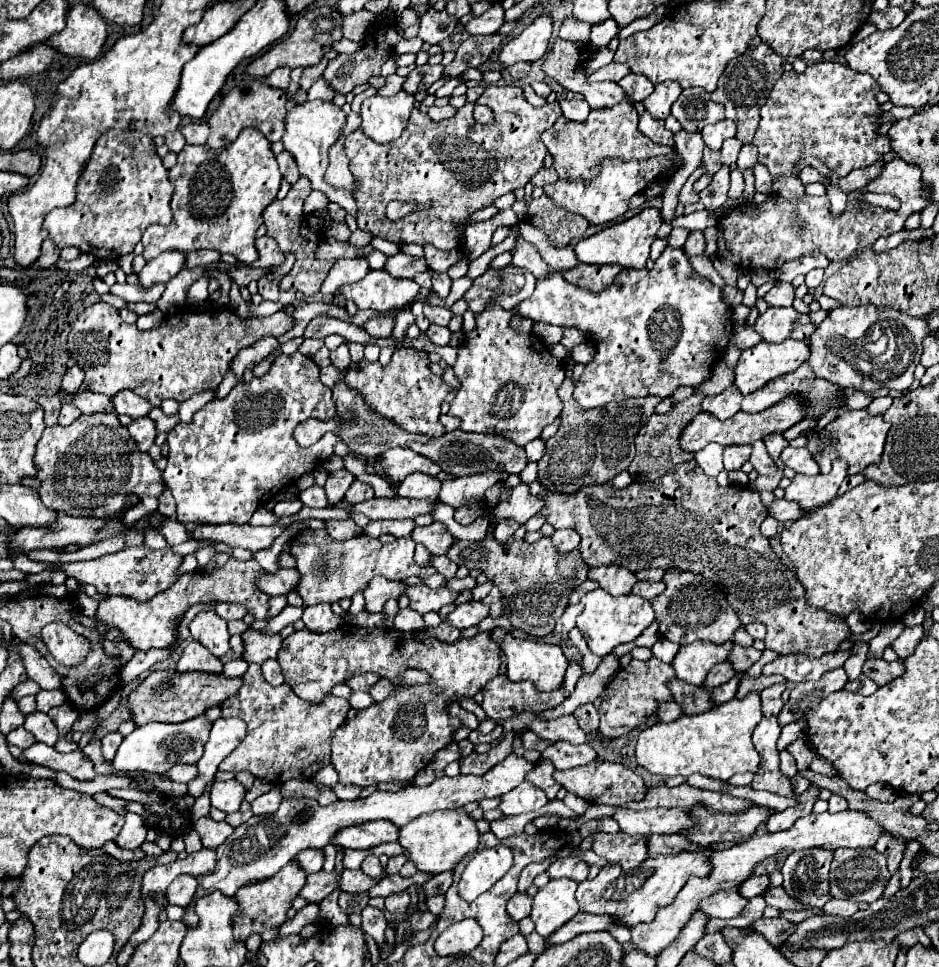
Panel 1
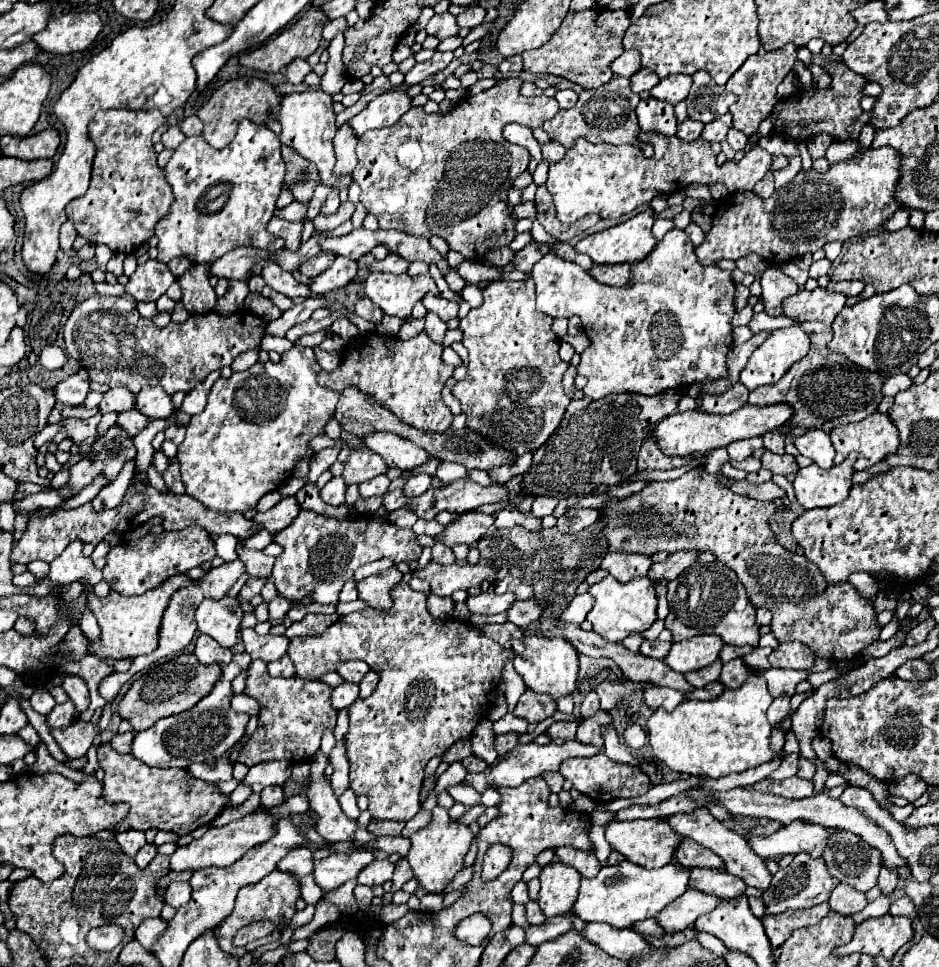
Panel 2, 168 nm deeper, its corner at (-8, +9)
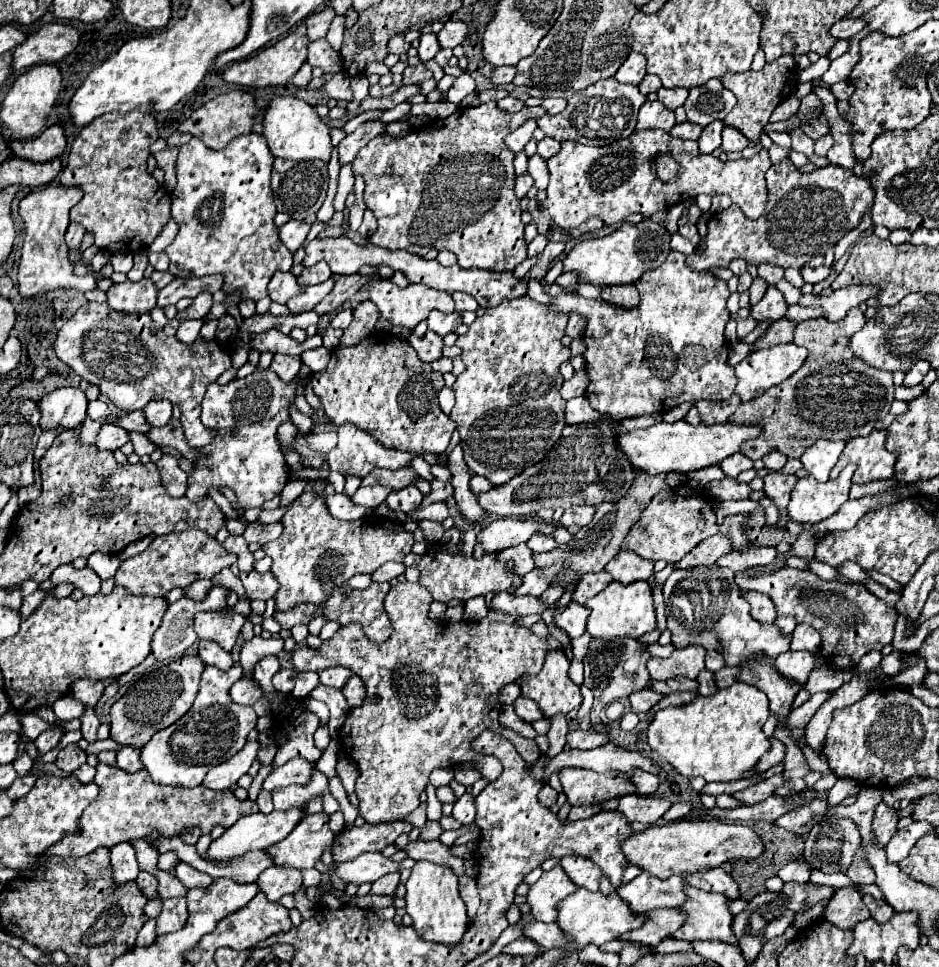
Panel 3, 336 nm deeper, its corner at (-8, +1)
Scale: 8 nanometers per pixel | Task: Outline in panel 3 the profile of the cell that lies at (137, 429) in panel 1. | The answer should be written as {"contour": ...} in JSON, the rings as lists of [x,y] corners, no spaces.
{"contour":[[[102,423],[98,435],[96,435],[96,447],[98,449],[110,449],[116,451],[124,443],[128,443],[128,431],[114,423]]]}

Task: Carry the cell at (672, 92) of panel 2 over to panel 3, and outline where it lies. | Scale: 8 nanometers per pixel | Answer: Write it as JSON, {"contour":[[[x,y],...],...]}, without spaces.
{"contour":[[[662,87],[658,91],[658,101],[664,103],[672,111],[678,109],[678,107],[682,107],[684,101],[686,101],[686,97],[688,97],[686,89],[666,89],[666,87]]]}

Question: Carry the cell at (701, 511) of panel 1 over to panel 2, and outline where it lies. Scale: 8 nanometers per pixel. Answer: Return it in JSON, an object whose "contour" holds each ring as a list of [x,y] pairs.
{"contour":[[[694,467],[674,481],[648,483],[640,493],[634,493],[626,499],[608,499],[600,509],[604,521],[602,533],[608,541],[608,549],[642,553],[648,557],[656,551],[710,551],[718,561],[728,565],[738,575],[754,607],[768,607],[772,611],[774,619],[770,629],[780,643],[800,641],[808,645],[818,657],[830,661],[856,659],[862,649],[878,639],[880,633],[872,601],[860,597],[860,593],[850,583],[828,585],[824,577],[820,577],[820,569],[816,569],[816,565],[812,565],[804,555],[788,553],[782,545],[778,545],[770,529],[770,517],[774,515],[776,505],[756,501],[748,495],[738,495],[728,487],[730,483],[732,481],[728,479],[728,483],[722,485],[718,475],[704,471],[704,467]]]}

